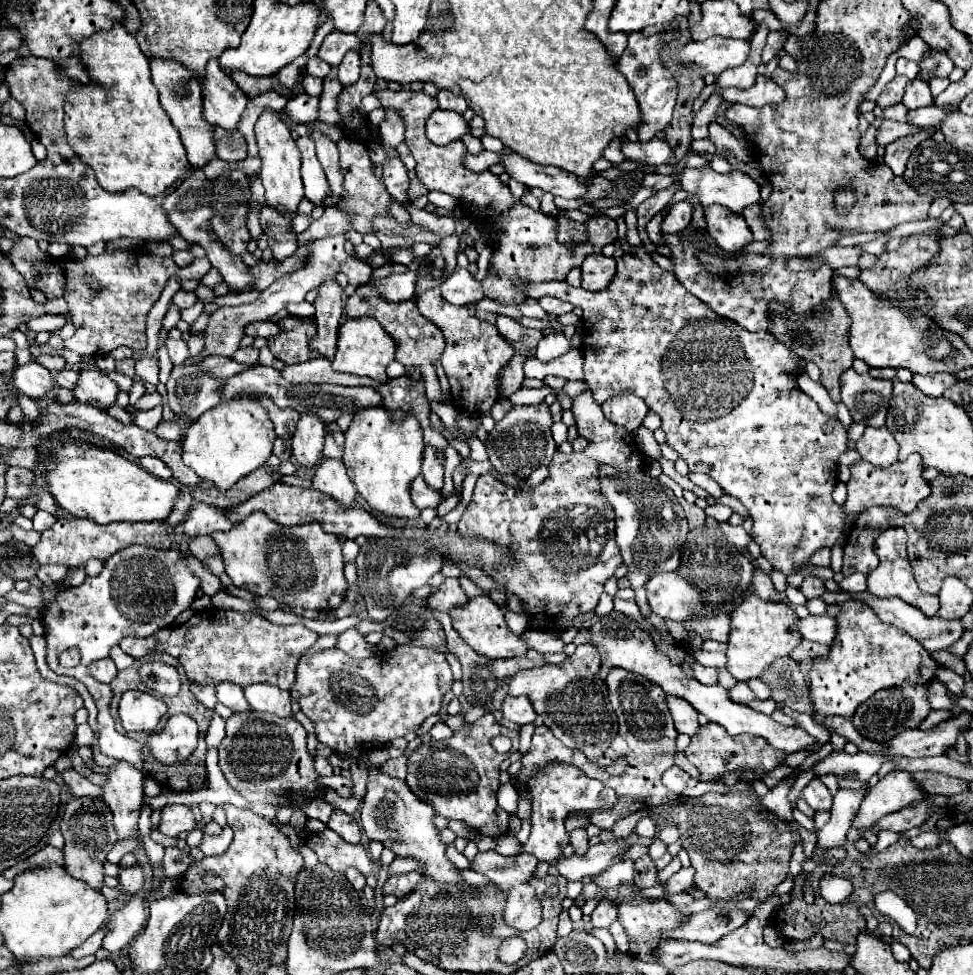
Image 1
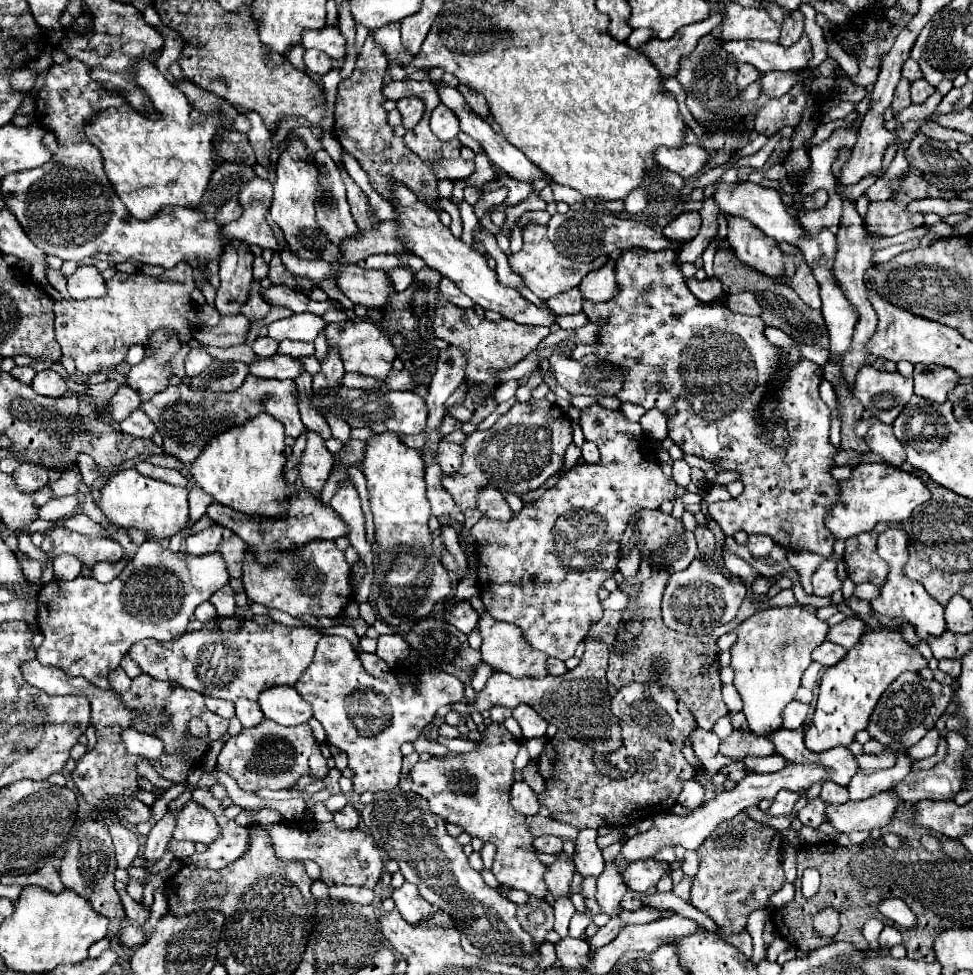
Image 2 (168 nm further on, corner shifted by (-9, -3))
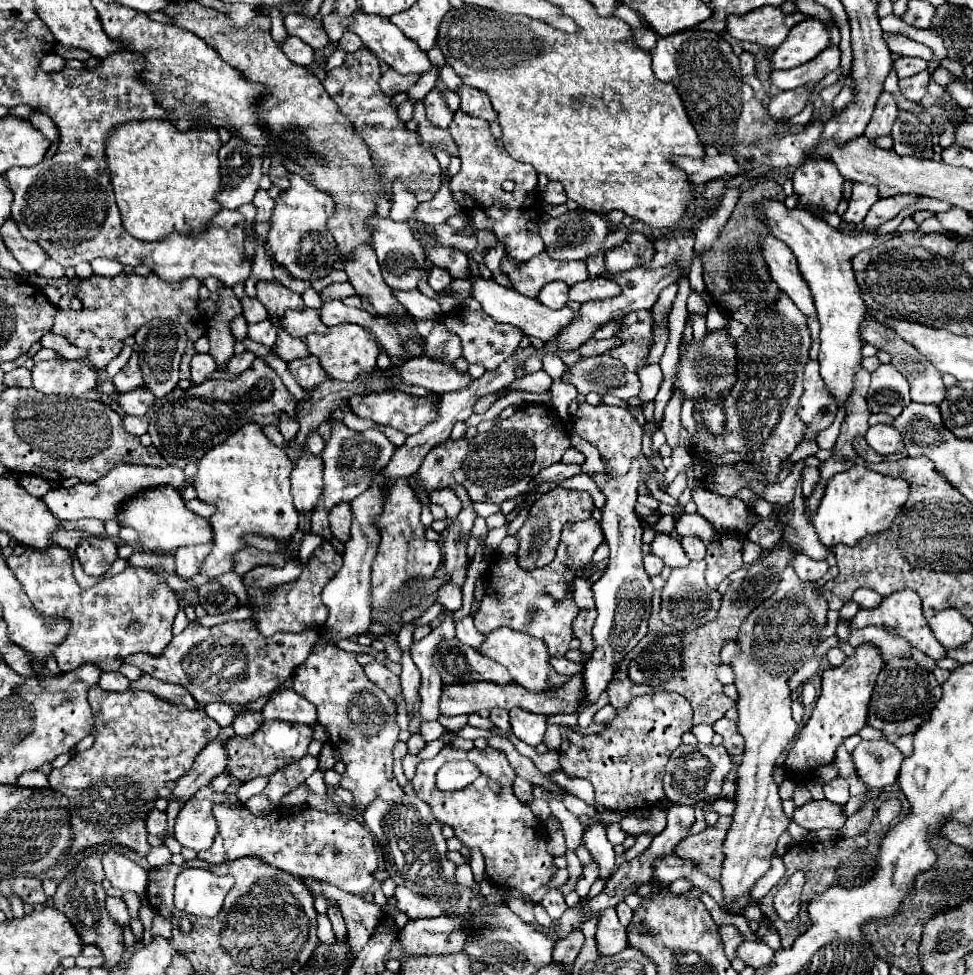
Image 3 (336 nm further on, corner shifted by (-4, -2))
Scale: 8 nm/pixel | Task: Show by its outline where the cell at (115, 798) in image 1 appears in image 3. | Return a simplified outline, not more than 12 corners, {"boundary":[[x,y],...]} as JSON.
{"boundary":[[117,847],[103,853],[113,887],[147,891],[147,871]]}

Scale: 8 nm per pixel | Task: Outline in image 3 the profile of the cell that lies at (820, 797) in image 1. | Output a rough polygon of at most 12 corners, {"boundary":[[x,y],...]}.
{"boundary":[[841,777],[823,785],[825,799],[837,805],[849,801],[849,785]]}

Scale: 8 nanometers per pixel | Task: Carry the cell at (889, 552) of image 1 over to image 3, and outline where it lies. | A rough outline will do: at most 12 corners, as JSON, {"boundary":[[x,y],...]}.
{"boundary":[[911,589],[895,591],[879,607],[859,609],[851,629],[895,627],[931,659],[945,657]]}

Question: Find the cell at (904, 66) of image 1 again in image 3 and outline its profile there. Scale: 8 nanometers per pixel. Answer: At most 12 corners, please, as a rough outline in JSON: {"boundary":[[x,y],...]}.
{"boundary":[[899,57],[893,63],[899,79],[927,69],[927,61]]}

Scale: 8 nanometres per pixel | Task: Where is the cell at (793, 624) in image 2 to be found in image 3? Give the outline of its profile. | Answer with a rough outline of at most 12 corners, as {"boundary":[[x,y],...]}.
{"boundary":[[787,565],[741,623],[745,737],[723,845],[725,903],[751,893],[791,823],[771,773],[799,725],[789,679],[827,601]]}

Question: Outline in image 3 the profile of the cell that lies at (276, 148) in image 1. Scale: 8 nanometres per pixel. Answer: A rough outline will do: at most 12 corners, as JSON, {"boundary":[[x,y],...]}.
{"boundary":[[297,173],[275,201],[267,243],[303,279],[303,235],[327,231],[333,199]]}

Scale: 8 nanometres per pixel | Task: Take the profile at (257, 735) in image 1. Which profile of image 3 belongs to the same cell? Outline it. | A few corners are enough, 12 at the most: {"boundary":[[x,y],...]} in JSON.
{"boundary":[[263,721],[225,745],[227,773],[251,781],[307,755],[311,726]]}

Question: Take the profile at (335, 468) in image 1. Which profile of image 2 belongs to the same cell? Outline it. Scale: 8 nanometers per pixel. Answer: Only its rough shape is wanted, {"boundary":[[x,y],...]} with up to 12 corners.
{"boundary":[[340,486],[330,506],[372,572],[372,546],[354,486]]}

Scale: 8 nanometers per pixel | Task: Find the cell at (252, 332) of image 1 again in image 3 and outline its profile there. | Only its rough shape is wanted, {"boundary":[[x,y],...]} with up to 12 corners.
{"boundary":[[319,309],[285,311],[281,325],[295,339],[325,333]]}

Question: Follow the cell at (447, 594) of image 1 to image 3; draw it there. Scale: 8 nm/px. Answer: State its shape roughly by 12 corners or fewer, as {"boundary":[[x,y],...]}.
{"boundary":[[471,615],[455,621],[457,639],[479,649],[483,635]]}

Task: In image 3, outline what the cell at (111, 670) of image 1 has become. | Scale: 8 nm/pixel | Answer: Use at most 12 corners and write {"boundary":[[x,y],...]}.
{"boundary":[[101,673],[99,687],[127,691],[129,679],[121,673]]}

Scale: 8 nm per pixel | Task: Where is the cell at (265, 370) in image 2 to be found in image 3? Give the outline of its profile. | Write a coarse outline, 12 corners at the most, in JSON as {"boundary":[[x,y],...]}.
{"boundary":[[317,357],[289,363],[293,379],[307,389],[327,379]]}

